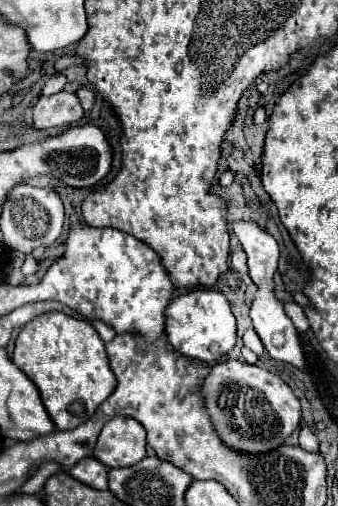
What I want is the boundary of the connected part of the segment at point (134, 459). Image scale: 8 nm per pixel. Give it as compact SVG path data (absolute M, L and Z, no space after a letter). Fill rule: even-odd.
M114 417L102 427L94 457L106 467L136 465L146 455L146 433L132 417Z

